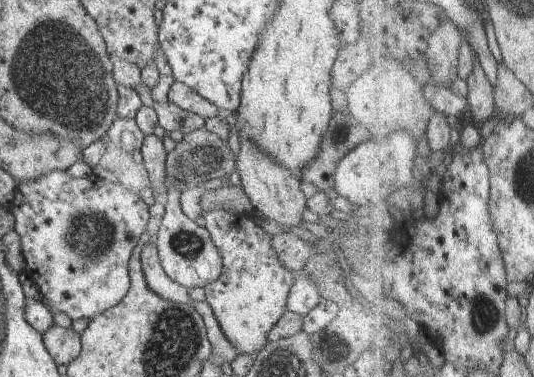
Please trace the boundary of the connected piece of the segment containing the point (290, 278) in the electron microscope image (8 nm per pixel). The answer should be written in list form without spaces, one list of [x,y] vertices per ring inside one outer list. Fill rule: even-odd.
[[[214,209],[202,214],[211,241],[223,259],[221,277],[204,287],[206,303],[213,309],[223,335],[238,354],[253,355],[267,345],[269,331],[285,313],[296,274],[279,261],[271,247],[271,237],[255,223],[252,215],[229,210]]]

